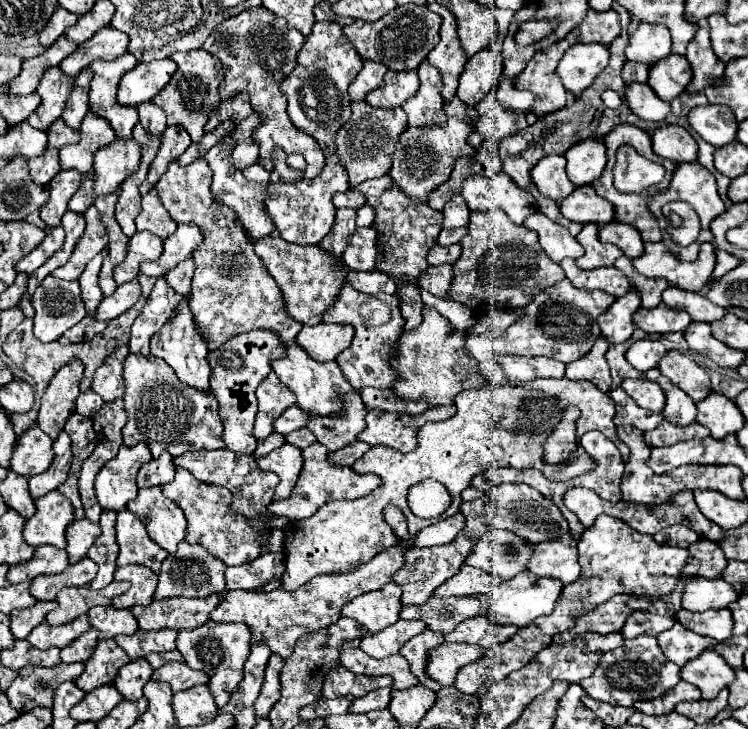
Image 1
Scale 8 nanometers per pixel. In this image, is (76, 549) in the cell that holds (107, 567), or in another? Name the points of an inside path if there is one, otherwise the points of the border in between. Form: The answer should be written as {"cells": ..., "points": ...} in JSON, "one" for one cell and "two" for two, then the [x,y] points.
{"cells":"two","points":[[87,557],[87,552],[89,551],[89,548],[91,548],[93,542],[97,539],[97,536],[100,536],[99,523]]}

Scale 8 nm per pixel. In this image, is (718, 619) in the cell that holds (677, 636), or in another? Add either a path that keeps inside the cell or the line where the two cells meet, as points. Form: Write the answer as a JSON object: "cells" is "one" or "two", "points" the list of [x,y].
{"cells":"two","points":[[676,623],[681,623],[685,628],[688,628],[691,632],[696,632],[701,636],[708,636],[710,639],[715,639],[718,643]]}

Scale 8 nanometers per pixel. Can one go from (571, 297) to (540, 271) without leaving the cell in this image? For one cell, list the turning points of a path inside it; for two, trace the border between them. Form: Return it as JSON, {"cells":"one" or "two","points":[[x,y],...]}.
{"cells":"two","points":[[525,309],[535,299],[535,296],[539,295],[539,292],[558,284],[566,277]]}

